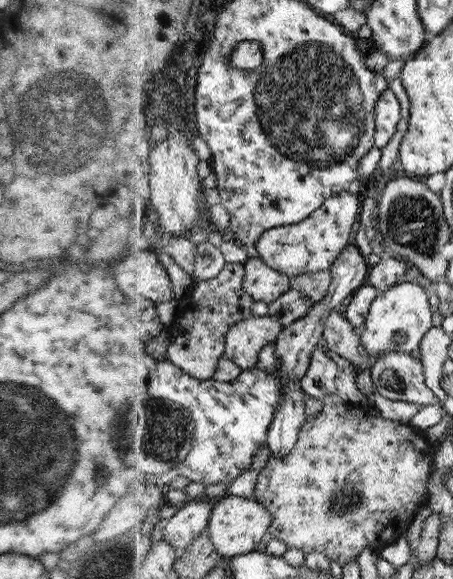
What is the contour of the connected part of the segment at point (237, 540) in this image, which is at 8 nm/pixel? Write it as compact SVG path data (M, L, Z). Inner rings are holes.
M229 494L214 506L214 515L209 526L211 538L224 557L236 557L252 553L265 542L275 522L275 515L258 498L246 498Z

